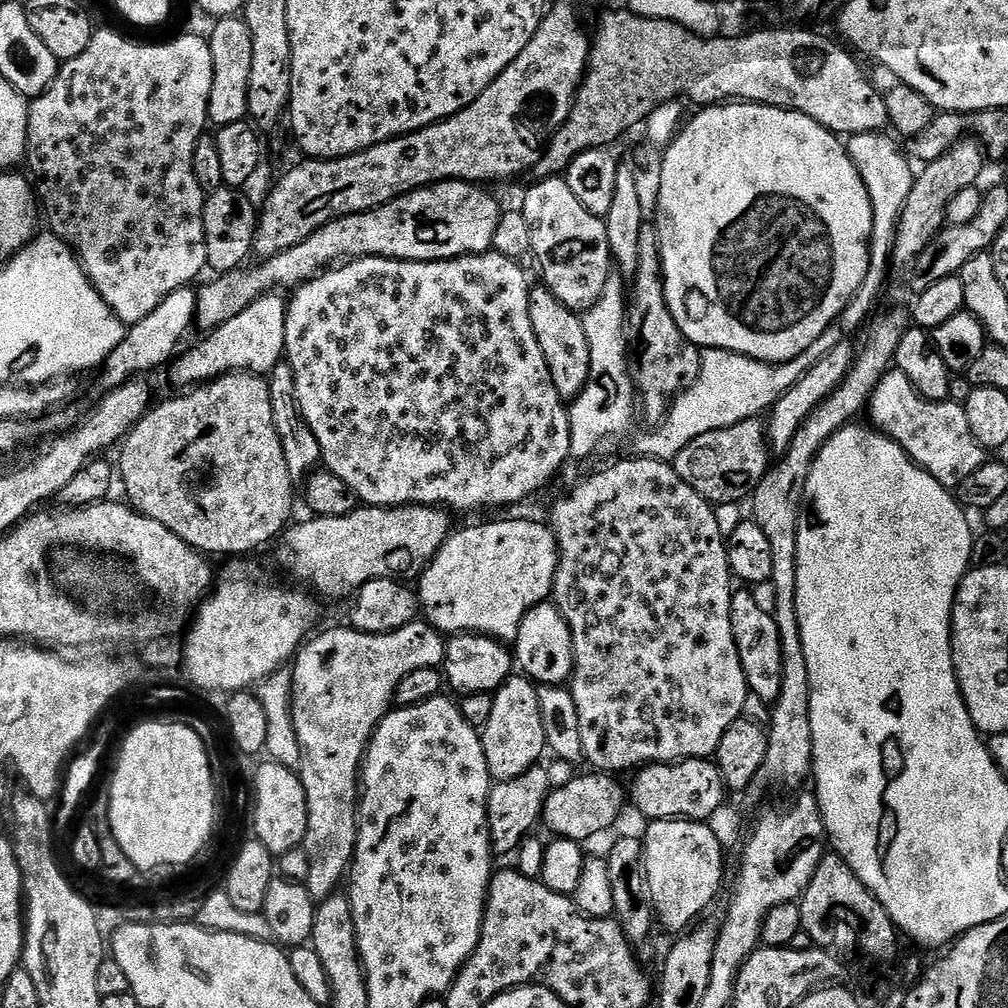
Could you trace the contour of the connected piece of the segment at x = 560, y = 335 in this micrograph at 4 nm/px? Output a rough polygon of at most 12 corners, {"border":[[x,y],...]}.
{"border":[[550,289],[530,291],[530,318],[554,386],[579,396],[590,378],[583,319]]}

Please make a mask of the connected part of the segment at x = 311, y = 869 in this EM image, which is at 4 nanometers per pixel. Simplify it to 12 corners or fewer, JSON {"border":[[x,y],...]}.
{"border":[[423,619],[317,631],[292,716],[319,902],[356,854],[362,765],[398,682],[440,668]]}

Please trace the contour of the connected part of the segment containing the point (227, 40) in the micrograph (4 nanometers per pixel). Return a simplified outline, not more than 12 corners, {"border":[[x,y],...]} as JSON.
{"border":[[243,18],[207,37],[214,66],[208,118],[248,116],[254,38]]}

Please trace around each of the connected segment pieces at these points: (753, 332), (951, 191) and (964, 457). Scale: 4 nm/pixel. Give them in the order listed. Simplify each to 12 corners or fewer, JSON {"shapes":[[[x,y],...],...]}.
{"shapes":[[[701,107],[654,231],[682,334],[768,364],[839,321],[874,210],[806,114]],[[965,138],[923,165],[896,227],[892,264],[910,266],[979,185],[983,143]],[[889,370],[871,423],[943,488],[985,464],[965,405]]]}

